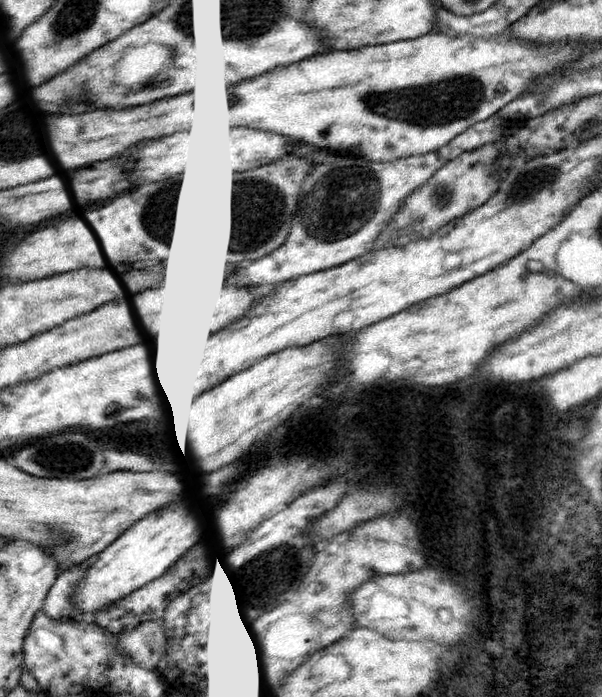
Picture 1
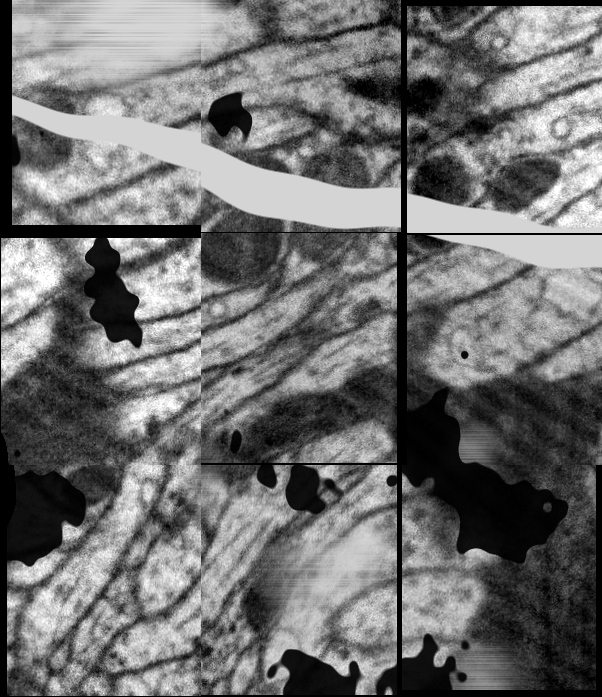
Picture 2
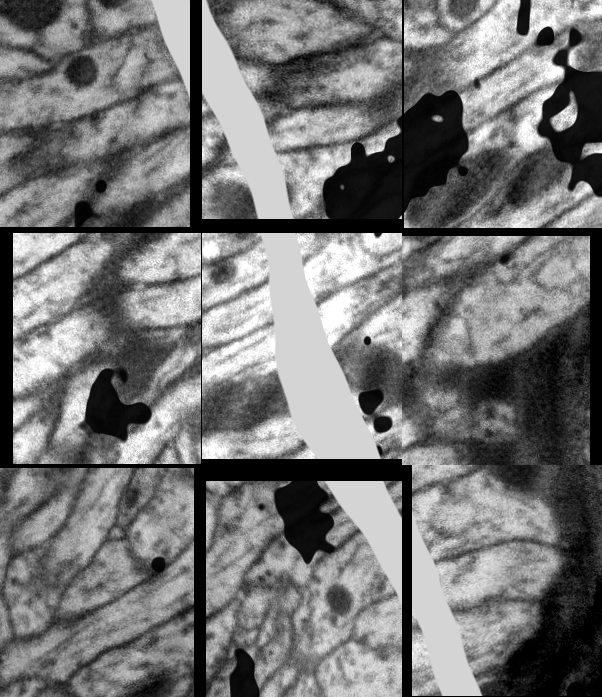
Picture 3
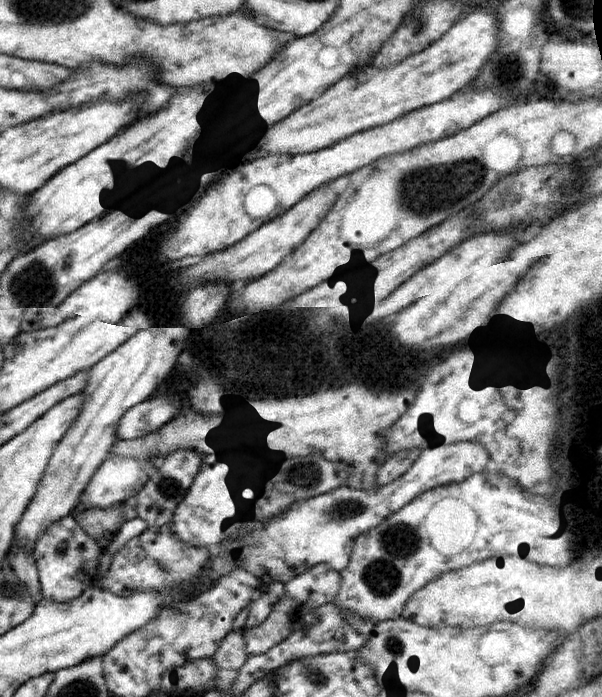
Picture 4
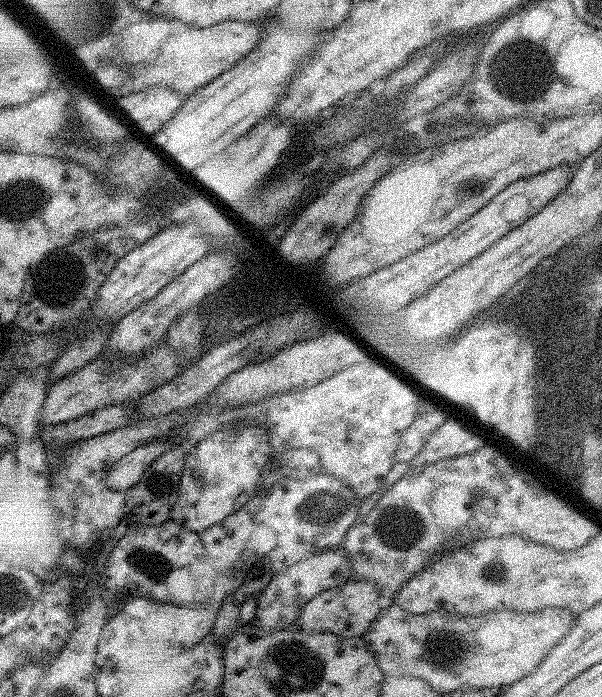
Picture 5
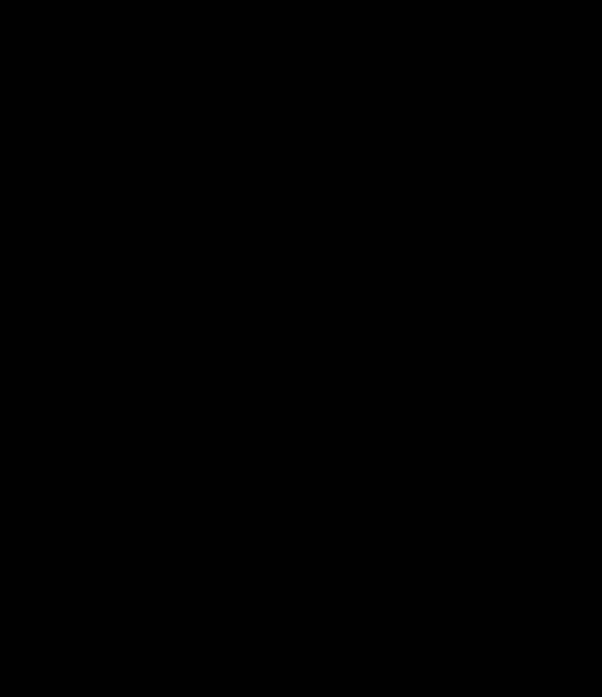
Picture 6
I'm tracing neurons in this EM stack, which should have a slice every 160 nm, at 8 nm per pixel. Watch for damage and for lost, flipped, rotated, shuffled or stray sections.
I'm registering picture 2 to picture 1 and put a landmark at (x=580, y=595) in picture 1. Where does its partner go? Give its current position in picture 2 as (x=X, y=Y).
(x=555, y=589)

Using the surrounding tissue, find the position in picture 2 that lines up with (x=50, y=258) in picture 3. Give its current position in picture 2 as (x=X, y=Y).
(x=66, y=289)

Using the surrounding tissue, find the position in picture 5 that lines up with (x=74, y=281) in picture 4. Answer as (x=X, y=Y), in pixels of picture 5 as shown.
(x=98, y=273)

